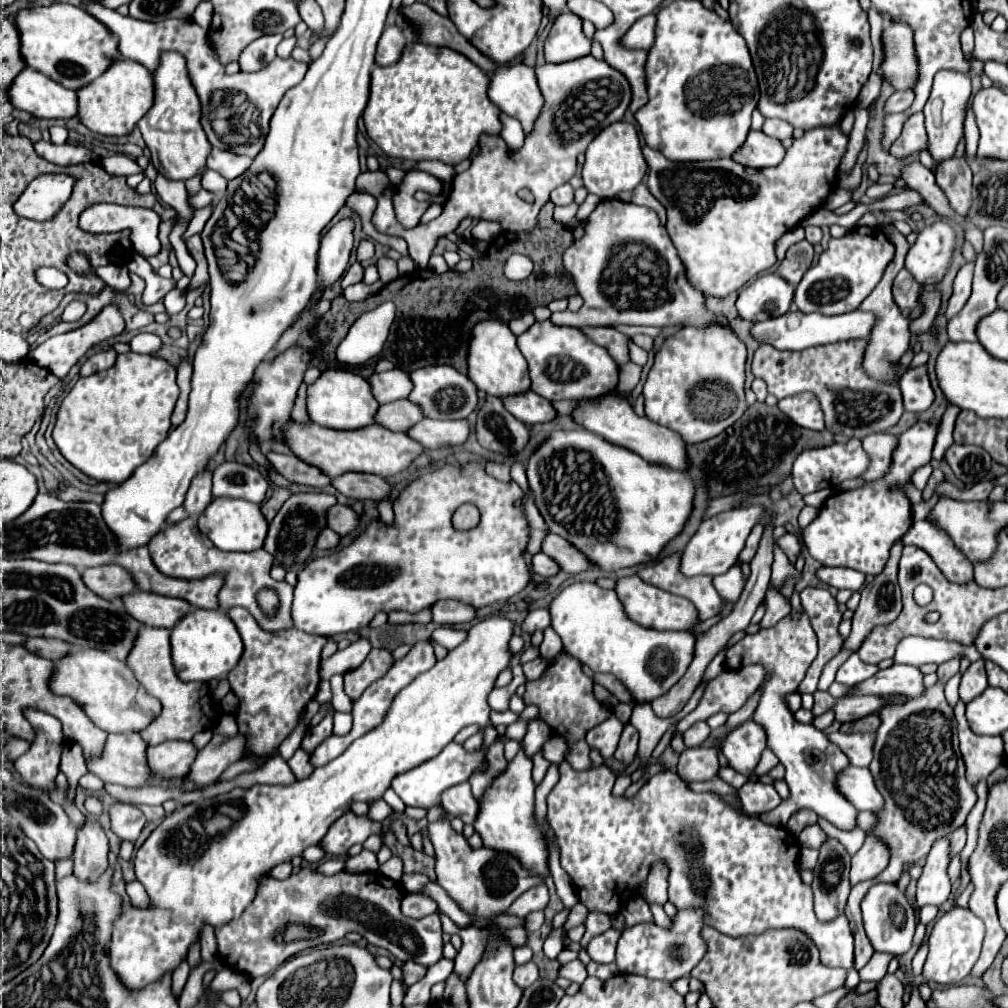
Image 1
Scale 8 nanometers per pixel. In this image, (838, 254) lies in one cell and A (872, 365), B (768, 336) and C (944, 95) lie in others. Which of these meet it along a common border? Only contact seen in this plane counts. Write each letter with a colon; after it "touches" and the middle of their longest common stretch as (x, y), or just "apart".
A: touches (885, 269)
B: touches (826, 314)
C: apart

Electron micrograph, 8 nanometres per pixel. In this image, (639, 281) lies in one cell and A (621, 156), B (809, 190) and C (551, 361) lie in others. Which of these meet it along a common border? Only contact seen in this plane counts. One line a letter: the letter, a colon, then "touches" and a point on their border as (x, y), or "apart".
A: touches (608, 198)
B: touches (682, 263)
C: touches (563, 325)

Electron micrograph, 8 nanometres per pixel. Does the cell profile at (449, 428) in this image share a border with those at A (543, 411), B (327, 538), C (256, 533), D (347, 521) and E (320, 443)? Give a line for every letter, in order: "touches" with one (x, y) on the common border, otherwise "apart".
A: apart
B: apart
C: apart
D: apart
E: touches (418, 441)

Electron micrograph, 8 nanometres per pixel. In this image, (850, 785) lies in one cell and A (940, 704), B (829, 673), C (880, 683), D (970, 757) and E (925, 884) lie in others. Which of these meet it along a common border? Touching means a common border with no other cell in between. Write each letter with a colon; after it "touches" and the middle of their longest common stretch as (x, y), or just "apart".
A: touches (877, 790)
B: apart
C: apart
D: apart
E: apart

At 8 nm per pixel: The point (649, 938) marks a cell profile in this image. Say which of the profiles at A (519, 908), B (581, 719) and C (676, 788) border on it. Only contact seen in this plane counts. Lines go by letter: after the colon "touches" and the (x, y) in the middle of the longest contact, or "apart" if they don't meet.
A: apart
B: apart
C: touches (695, 909)

